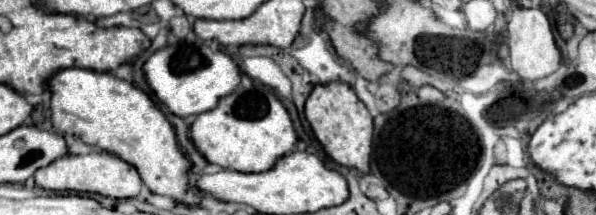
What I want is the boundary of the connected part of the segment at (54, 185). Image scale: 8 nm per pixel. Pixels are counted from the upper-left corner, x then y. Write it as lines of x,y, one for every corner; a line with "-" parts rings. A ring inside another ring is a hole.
100,151
90,155
66,155
52,161
48,167
42,167
34,173
36,185
48,191
78,191
78,193
100,193
112,199
130,199
140,195
142,179
134,165
122,161
120,157

